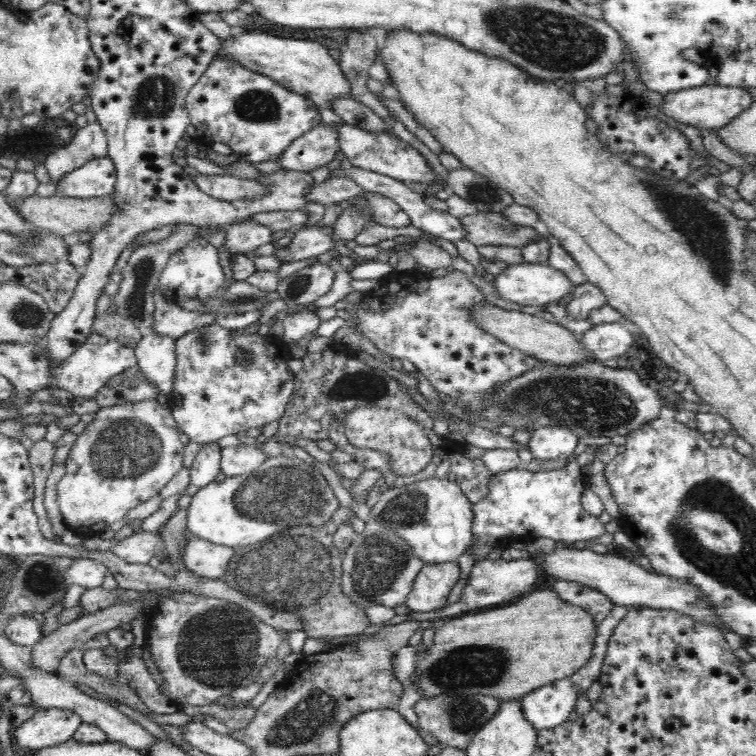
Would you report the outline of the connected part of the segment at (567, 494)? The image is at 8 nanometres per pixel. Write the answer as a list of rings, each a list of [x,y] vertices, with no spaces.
[[[570,455],[563,468],[532,472],[521,466],[490,477],[490,494],[484,500],[480,500],[478,504],[474,504],[472,554],[476,557],[476,562],[488,560],[488,554],[494,548],[504,549],[514,538],[528,540],[544,537],[565,546],[572,546],[576,541],[595,539],[606,533],[605,525],[600,522],[599,518],[589,514],[582,506],[582,492],[584,492],[584,487],[588,487],[588,484],[587,478],[580,471],[581,467],[576,461],[576,457],[576,455]]]

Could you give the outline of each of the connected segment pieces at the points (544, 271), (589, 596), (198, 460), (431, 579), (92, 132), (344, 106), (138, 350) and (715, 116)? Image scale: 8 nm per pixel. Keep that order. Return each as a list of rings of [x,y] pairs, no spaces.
[[[524,262],[508,265],[494,278],[493,285],[501,299],[526,306],[543,306],[550,302],[558,303],[567,294],[574,292],[575,287],[563,272],[546,263]]]
[[[556,580],[551,589],[555,590],[564,602],[583,608],[594,619],[596,627],[606,619],[612,607],[616,605],[599,590],[571,580]]]
[[[217,442],[203,444],[201,451],[195,456],[189,468],[190,484],[204,488],[215,482],[221,471],[221,448]]]
[[[457,561],[426,564],[414,579],[406,606],[411,612],[432,612],[443,607],[460,573]]]
[[[99,121],[90,122],[83,128],[73,130],[70,144],[54,150],[45,158],[45,167],[53,182],[63,177],[63,174],[77,169],[87,161],[106,157],[108,142],[106,133]]]
[[[336,98],[333,100],[331,109],[336,112],[346,124],[358,126],[366,131],[386,131],[386,133],[390,133],[385,130],[385,124],[382,118],[380,118],[371,108],[368,108],[368,106],[358,102],[356,99]]]
[[[155,332],[143,335],[135,348],[137,366],[143,372],[146,380],[168,395],[173,389],[175,371],[175,339],[170,336],[160,336]]]
[[[704,85],[696,88],[683,89],[678,92],[670,92],[663,95],[663,112],[666,116],[674,118],[677,122],[683,122],[699,128],[702,132],[710,129],[719,129],[726,123],[732,122],[746,107],[753,103],[752,97],[746,88],[726,87],[721,85]]]

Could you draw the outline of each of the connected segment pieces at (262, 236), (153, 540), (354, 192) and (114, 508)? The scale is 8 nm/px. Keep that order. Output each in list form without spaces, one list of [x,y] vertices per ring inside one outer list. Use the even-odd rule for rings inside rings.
[[[255,222],[234,223],[226,231],[226,250],[235,255],[249,255],[259,246],[272,242],[273,230]]]
[[[132,533],[131,536],[116,542],[114,548],[109,550],[130,564],[149,564],[156,555],[167,559],[166,546],[160,533]]]
[[[334,176],[324,182],[313,182],[311,189],[307,192],[307,202],[318,202],[325,207],[332,204],[339,204],[366,192],[349,178]]]
[[[152,397],[137,403],[118,403],[114,406],[102,407],[95,413],[95,418],[86,425],[85,430],[77,435],[76,440],[70,447],[68,458],[65,461],[65,473],[57,485],[58,503],[60,511],[62,512],[65,524],[69,526],[69,530],[80,536],[82,539],[99,536],[107,526],[114,522],[118,522],[125,518],[125,516],[136,508],[139,504],[150,500],[152,497],[160,494],[160,490],[174,478],[177,472],[180,472],[182,466],[182,456],[184,456],[184,444],[180,441],[180,429],[178,429],[177,422],[173,417],[171,407],[164,407],[156,397]]]

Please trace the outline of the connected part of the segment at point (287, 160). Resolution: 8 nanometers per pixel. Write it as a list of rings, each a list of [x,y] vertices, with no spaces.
[[[320,124],[296,138],[282,152],[278,164],[282,169],[310,172],[327,166],[339,151],[337,132],[333,127]]]

